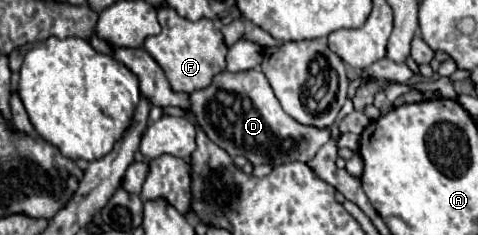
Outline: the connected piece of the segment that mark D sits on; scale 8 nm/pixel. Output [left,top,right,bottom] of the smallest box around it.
[190,69,330,165]

